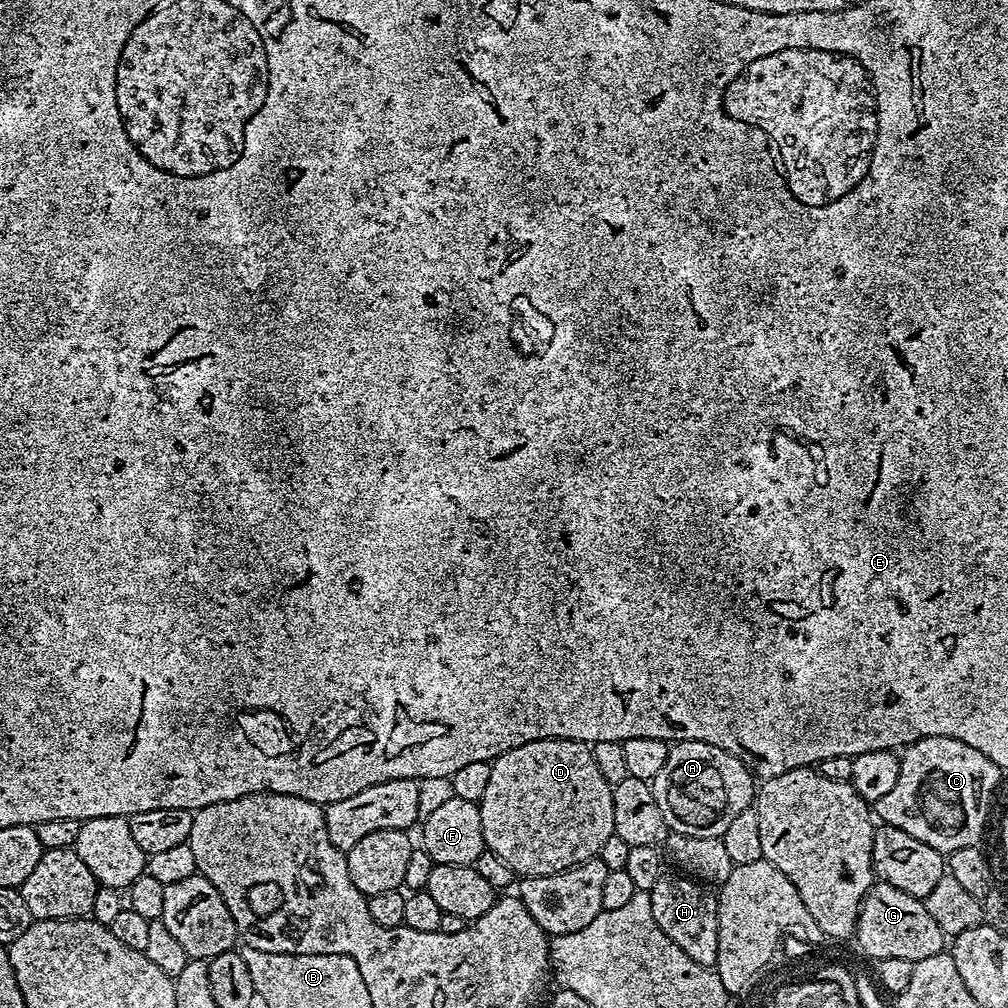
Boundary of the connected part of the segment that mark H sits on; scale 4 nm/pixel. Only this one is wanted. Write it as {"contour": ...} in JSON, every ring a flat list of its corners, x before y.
{"contour":[[661,874,650,885,650,906,654,910,654,922,694,962,703,968,712,968,718,954,718,918,716,917,717,897,707,892,703,883,684,874,667,876]]}

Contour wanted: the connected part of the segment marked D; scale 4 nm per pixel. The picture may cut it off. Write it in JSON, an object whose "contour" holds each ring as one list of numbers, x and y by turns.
{"contour":[[549,738,547,740,525,740,516,748,505,748,499,756,491,761,492,769,490,778,486,778,486,790,479,800,480,813,482,814,482,834,484,835,484,846,487,851,498,854,506,862,506,866,512,868,513,873,521,877,545,876,551,872,565,872,575,864,584,864,593,859,599,853,602,842,614,835,614,802,612,801,612,785,606,778,602,778,602,770,592,757,592,749,587,744,581,744,578,740,562,740]]}

